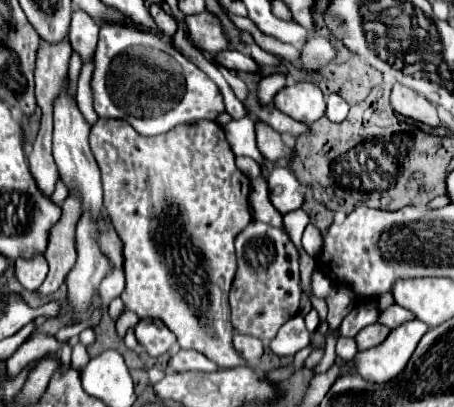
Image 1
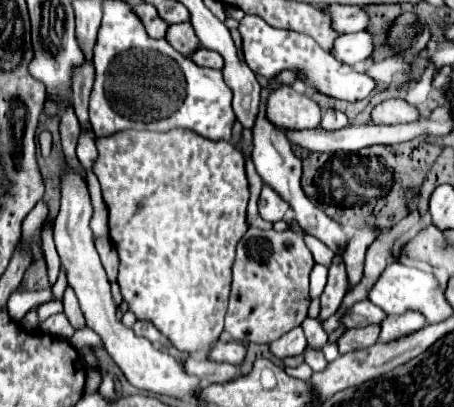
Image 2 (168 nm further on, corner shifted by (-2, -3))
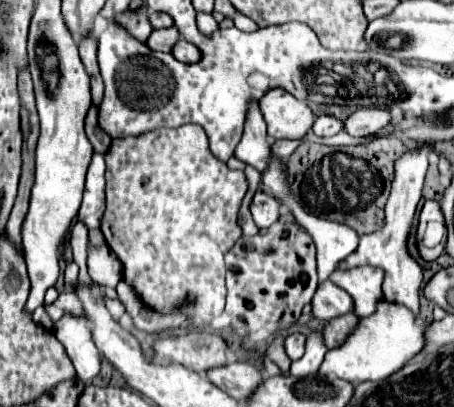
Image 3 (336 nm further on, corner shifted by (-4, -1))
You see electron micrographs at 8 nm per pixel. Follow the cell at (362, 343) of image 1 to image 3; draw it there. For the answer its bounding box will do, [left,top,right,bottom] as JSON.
[322,312,358,348]

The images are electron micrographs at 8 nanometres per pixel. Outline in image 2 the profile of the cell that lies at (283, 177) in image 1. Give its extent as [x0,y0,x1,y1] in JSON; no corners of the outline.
[258,186,290,222]

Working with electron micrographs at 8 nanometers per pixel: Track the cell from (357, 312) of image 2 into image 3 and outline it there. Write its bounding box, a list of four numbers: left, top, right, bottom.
[312,280,354,322]

